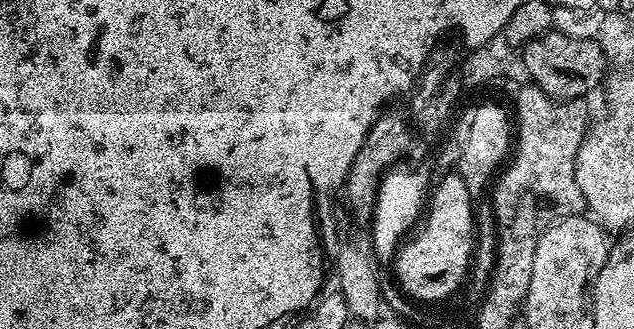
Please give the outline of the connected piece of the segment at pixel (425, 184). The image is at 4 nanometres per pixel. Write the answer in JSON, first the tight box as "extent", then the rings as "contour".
{"extent":[369,160,432,264],"contour":[[[430,160],[413,165],[396,164],[385,172],[376,195],[373,217],[369,221],[370,248],[378,264],[389,264],[396,258],[401,240],[418,224],[432,186],[432,162]]]}

